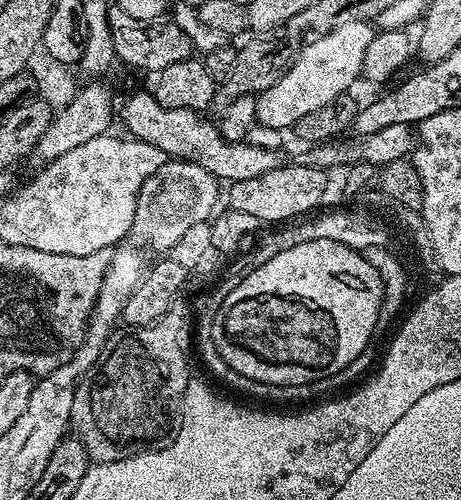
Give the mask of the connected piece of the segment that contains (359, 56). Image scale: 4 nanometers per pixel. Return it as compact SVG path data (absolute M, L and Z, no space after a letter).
M354 21L350 25L342 25L342 29L334 29L325 35L317 35L311 41L305 42L300 49L300 55L292 62L292 67L281 79L274 81L270 89L260 92L257 103L256 123L261 127L288 127L295 128L296 122L306 113L314 109L322 109L322 105L330 105L339 95L345 94L348 87L362 75L362 61L366 57L366 49L369 48L374 34L374 27L371 22L363 23Z

